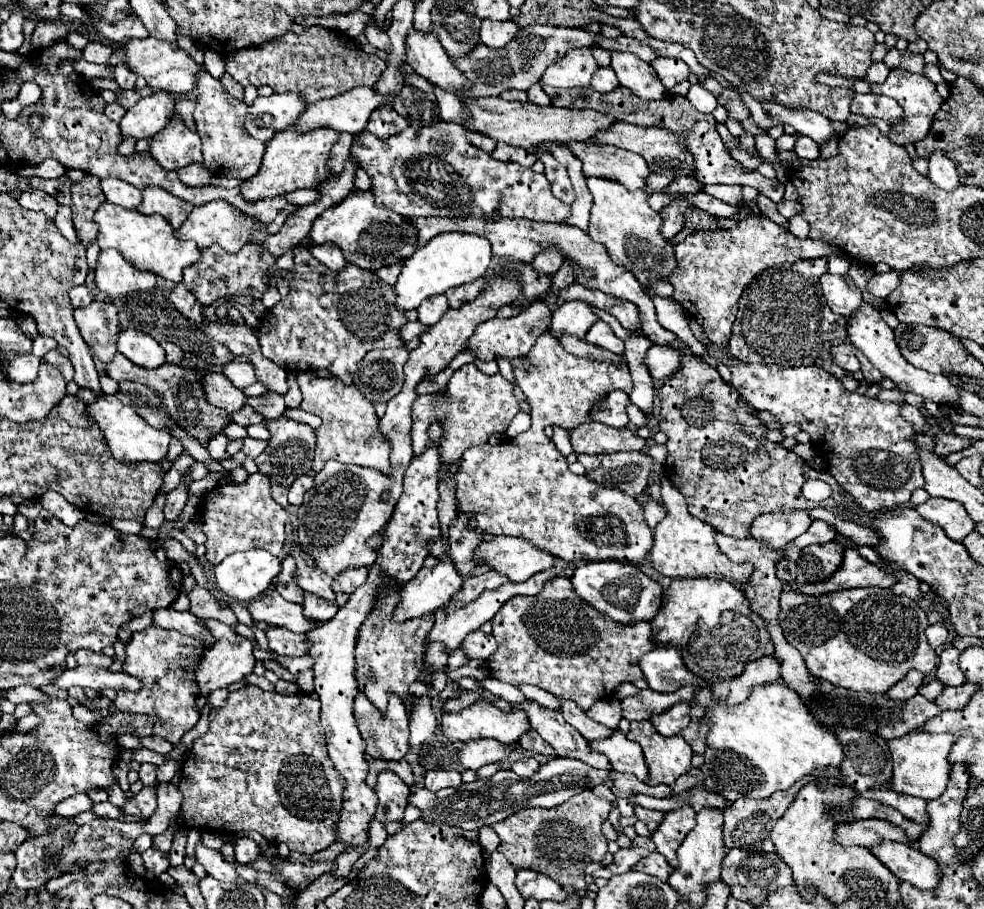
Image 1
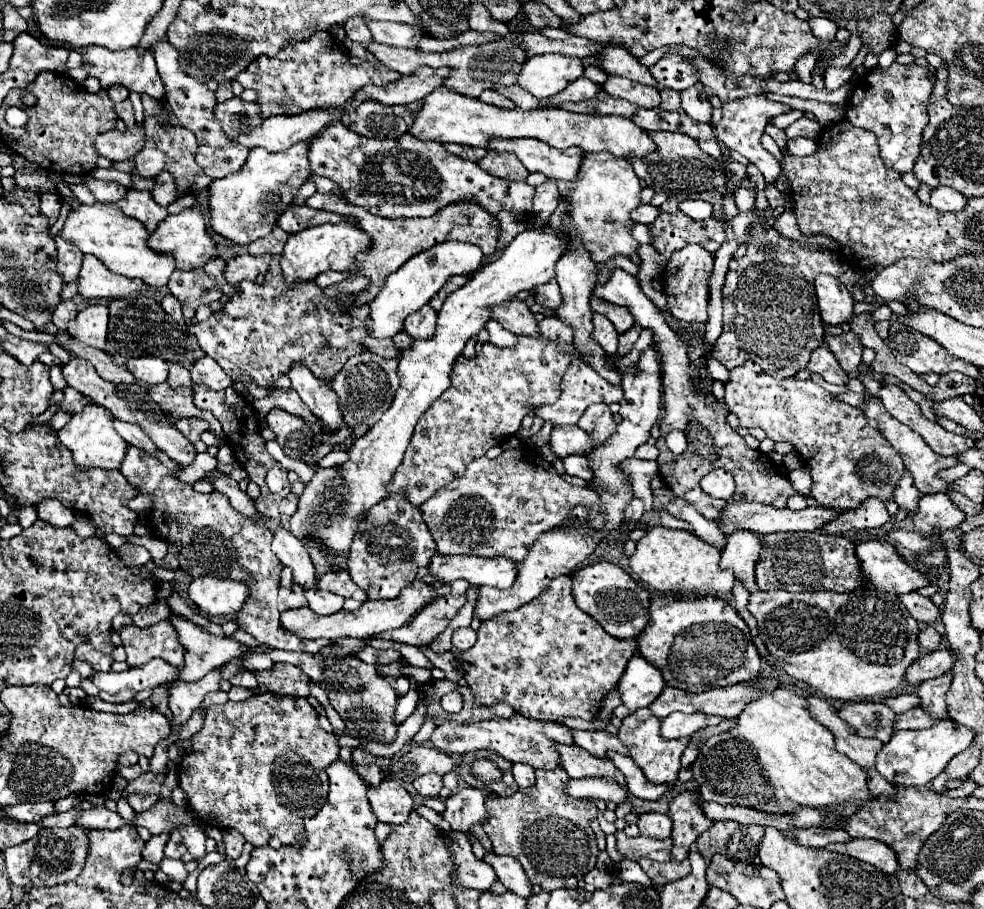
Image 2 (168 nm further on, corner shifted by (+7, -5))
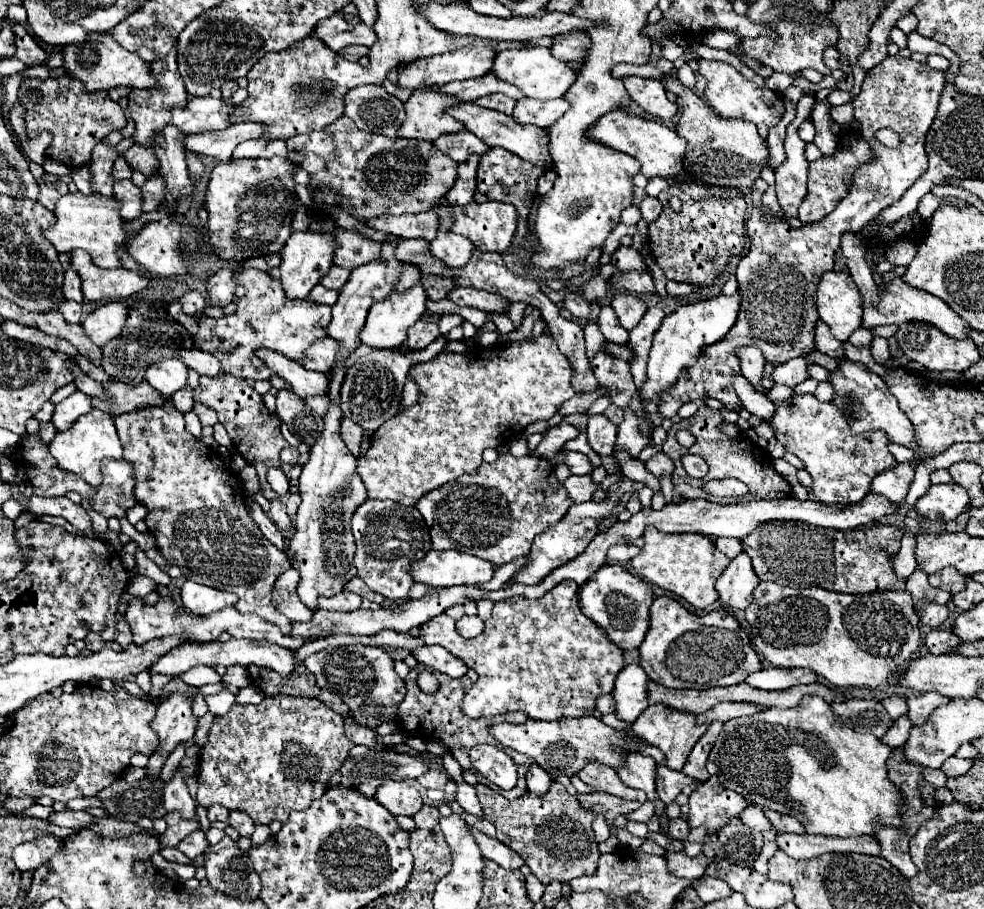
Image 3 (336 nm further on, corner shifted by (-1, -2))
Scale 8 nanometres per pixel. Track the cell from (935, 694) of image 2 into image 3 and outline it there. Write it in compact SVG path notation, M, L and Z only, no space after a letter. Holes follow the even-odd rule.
M922 693L922 695L916 695L912 699L908 699L908 717L910 717L910 723L912 725L922 725L926 723L928 715L940 707L940 705L946 705L950 699L940 695L940 693Z

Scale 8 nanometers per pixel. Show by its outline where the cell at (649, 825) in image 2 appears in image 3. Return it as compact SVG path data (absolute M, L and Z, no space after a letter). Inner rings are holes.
M672 819L670 821L670 837L672 839L678 839L678 841L684 841L690 833L690 825L682 819Z

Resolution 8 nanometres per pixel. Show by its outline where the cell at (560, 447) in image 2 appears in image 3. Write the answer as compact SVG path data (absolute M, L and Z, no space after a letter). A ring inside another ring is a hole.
M562 421L560 425L550 427L550 429L544 433L544 437L542 437L542 441L538 443L536 451L538 451L544 459L550 459L550 457L554 457L554 455L556 455L556 451L558 451L558 449L562 449L562 447L564 447L564 443L566 443L566 441L576 439L576 437L578 437L578 429L576 429L574 425L570 425L570 423Z

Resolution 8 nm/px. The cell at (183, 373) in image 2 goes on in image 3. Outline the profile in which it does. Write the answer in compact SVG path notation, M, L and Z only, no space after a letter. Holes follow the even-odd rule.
M182 387L180 391L176 391L174 395L172 395L172 403L174 403L174 407L178 409L178 411L182 411L182 413L188 413L190 409L192 409L192 405L194 405L194 401L192 401L192 387Z

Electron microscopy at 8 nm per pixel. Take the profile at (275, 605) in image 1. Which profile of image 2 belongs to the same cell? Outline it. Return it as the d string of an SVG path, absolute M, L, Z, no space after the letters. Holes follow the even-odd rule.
M414 580L414 584L406 586L398 598L394 600L376 600L376 602L364 602L358 610L346 612L340 610L338 614L330 616L318 616L310 608L296 608L296 610L286 610L280 614L280 624L288 632L294 632L296 636L302 636L304 640L316 640L316 638L328 638L328 640L338 640L342 636L352 636L352 638L368 638L368 636L378 636L384 630L394 630L400 628L412 618L422 606L426 606L436 594L436 588L432 584L426 584L424 580Z

